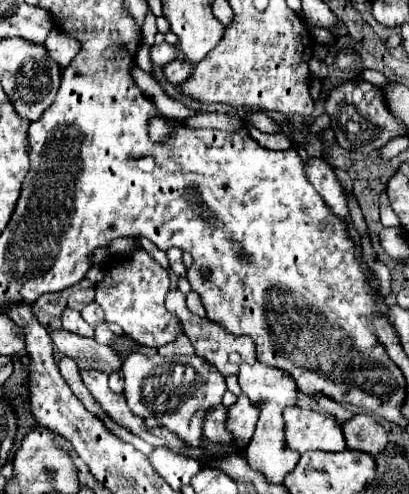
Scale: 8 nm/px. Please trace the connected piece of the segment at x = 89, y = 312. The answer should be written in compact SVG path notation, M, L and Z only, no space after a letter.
M92 301L92 303L88 303L88 305L82 309L82 317L96 327L100 321L104 321L104 311L102 311L102 307L100 307L96 301Z

